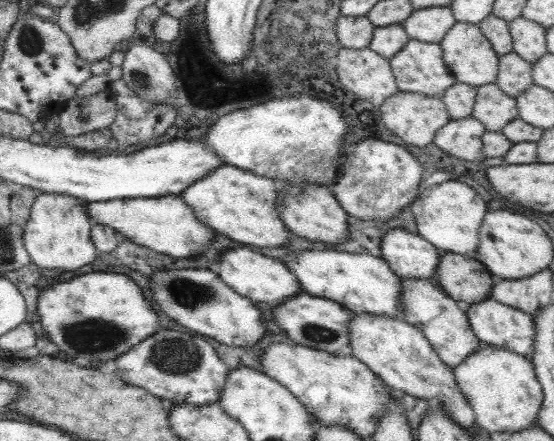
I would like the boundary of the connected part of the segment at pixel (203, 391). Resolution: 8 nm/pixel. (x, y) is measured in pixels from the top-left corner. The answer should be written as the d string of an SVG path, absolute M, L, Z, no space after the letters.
M162 327L159 332L143 338L114 361L117 364L115 373L123 382L158 396L166 402L168 409L176 404L201 406L218 402L230 371L202 336L192 332L179 332L178 328Z

